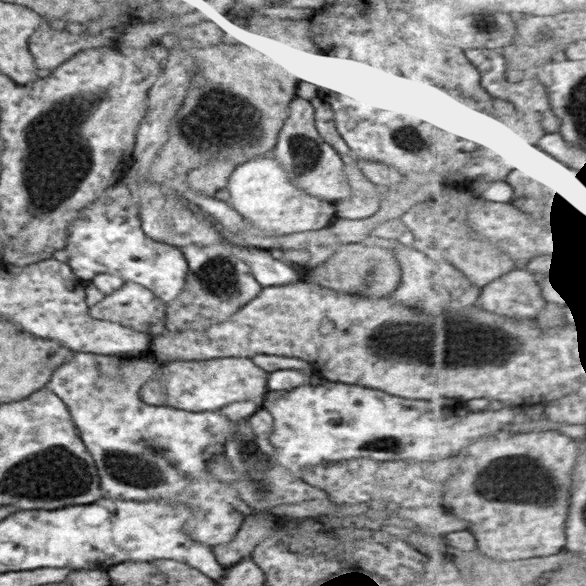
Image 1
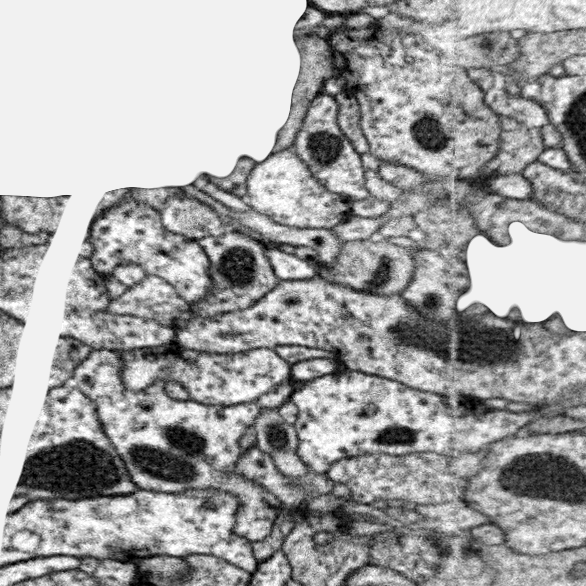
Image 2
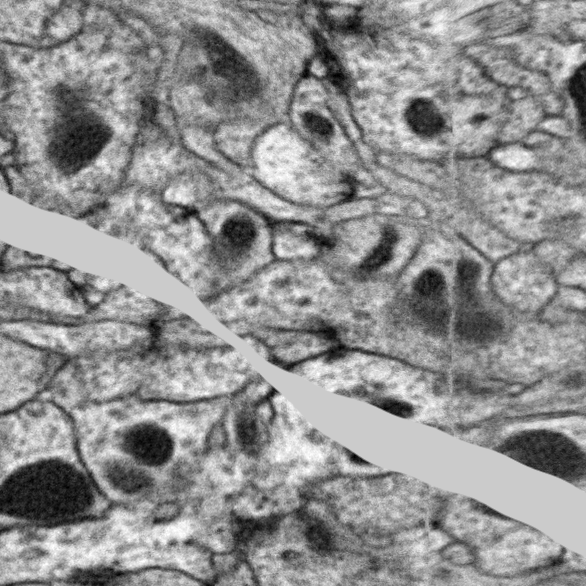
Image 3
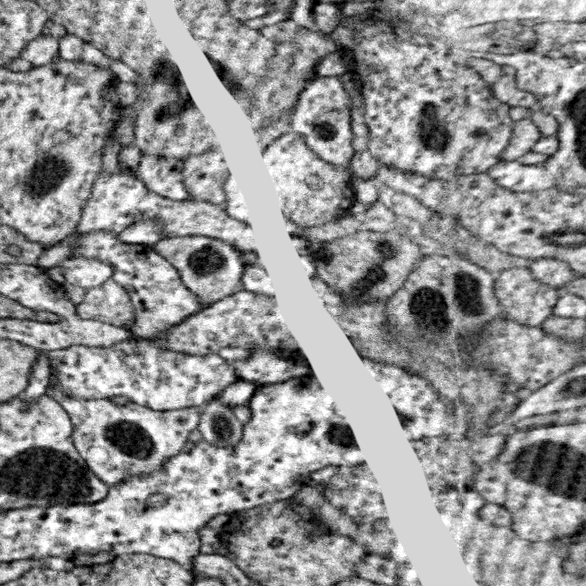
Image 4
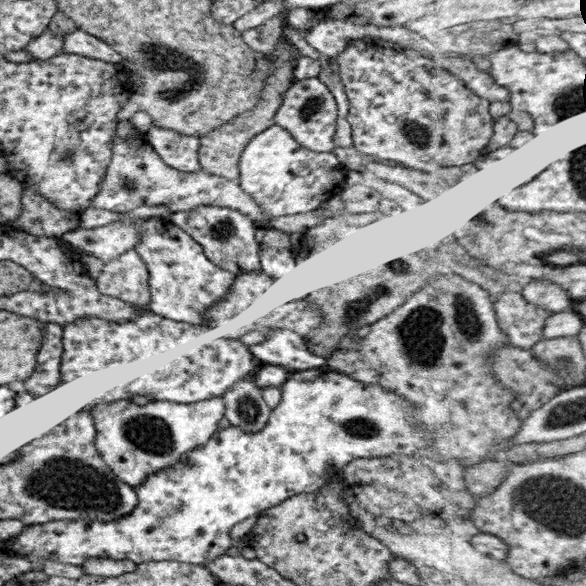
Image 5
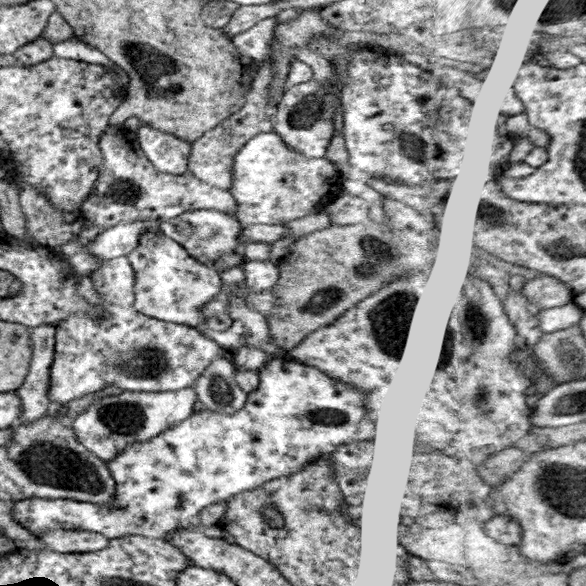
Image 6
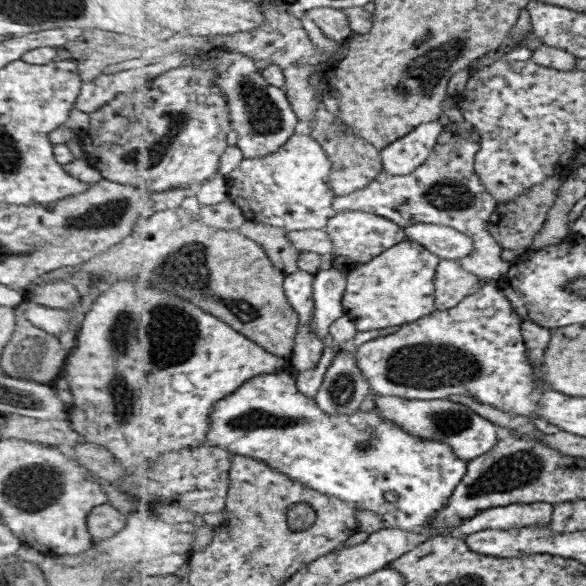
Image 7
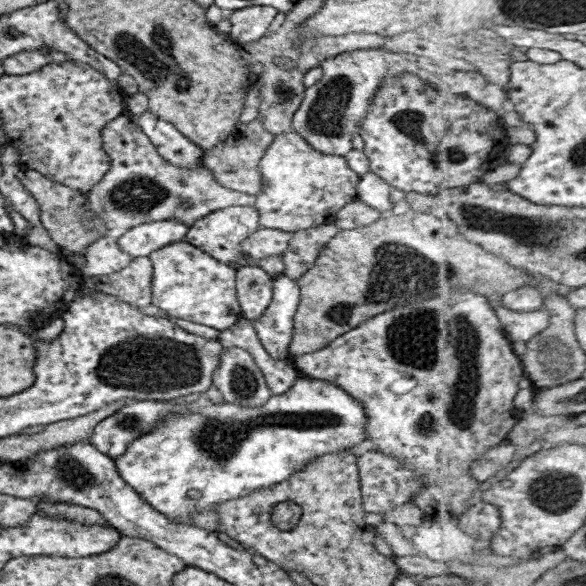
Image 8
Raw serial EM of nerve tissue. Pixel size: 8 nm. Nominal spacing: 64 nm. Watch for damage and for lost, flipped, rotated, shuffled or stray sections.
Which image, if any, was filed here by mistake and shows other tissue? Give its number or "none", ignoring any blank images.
none

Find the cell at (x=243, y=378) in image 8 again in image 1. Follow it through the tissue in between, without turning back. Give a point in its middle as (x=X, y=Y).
(x=264, y=483)

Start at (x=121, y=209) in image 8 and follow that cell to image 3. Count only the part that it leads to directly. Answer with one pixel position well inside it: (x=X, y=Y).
(x=154, y=165)

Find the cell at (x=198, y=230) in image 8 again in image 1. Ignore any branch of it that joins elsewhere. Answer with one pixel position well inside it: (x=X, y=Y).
(x=218, y=286)

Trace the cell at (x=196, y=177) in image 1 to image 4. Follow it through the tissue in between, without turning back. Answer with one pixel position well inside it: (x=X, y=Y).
(x=205, y=174)

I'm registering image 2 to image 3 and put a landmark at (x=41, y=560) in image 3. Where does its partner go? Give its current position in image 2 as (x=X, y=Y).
(x=66, y=533)

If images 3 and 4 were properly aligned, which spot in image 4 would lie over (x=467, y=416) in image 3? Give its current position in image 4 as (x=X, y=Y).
(x=473, y=425)

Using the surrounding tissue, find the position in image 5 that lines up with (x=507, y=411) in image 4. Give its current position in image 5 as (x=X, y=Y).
(x=501, y=436)

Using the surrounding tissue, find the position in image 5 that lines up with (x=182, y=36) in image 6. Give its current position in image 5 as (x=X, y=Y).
(x=190, y=33)

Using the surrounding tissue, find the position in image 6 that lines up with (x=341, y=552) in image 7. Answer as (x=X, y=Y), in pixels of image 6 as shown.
(x=231, y=548)

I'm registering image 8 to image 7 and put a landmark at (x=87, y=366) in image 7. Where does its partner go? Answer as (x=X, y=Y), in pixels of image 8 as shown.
(x=498, y=366)

